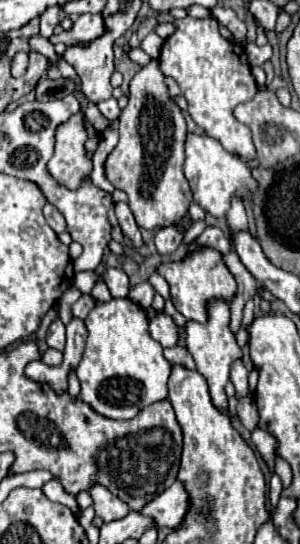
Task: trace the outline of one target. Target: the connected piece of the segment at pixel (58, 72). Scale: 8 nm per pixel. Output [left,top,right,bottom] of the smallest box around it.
[46,58,80,84]

